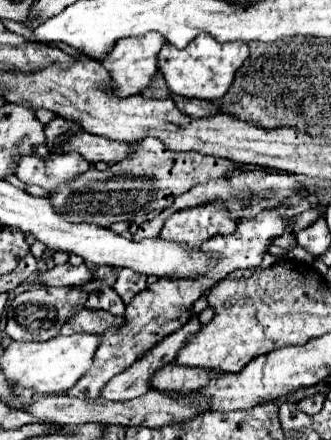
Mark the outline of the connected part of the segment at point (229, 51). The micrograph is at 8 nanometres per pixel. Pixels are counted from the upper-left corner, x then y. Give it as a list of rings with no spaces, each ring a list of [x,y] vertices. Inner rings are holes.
[[[203,33],[203,35],[195,37],[185,49],[177,49],[173,45],[163,45],[163,49],[159,51],[159,71],[165,75],[165,81],[171,89],[171,93],[213,101],[227,93],[227,89],[233,83],[235,71],[243,65],[243,61],[247,57],[249,57],[247,43],[243,43],[243,41],[219,43],[211,35]]]

